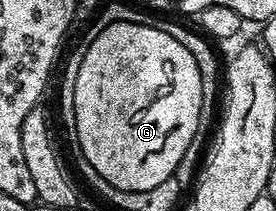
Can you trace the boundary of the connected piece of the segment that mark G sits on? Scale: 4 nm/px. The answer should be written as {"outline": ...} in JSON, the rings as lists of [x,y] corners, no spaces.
{"outline":[[[132,21],[113,23],[112,26],[105,27],[96,38],[91,39],[89,49],[85,51],[85,59],[82,60],[81,69],[77,74],[73,129],[79,136],[79,149],[83,152],[82,160],[95,167],[102,178],[107,179],[113,187],[117,187],[121,191],[130,193],[149,191],[149,187],[158,187],[165,179],[175,176],[185,151],[200,136],[199,120],[203,117],[203,108],[205,108],[205,102],[201,91],[201,71],[197,67],[197,59],[193,59],[193,55],[189,55],[188,49],[181,47],[181,43],[177,43],[177,39],[173,39],[173,35],[161,31],[158,24],[142,25]]]}

